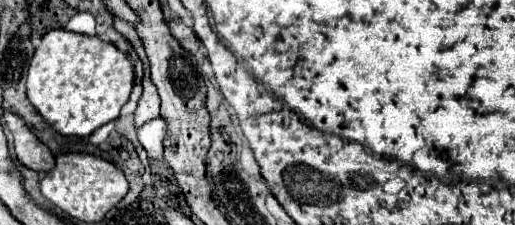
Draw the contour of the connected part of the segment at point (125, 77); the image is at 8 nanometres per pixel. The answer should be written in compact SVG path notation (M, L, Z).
M56 28L44 34L28 68L28 100L62 136L90 136L96 128L116 120L130 96L134 66L114 44L98 36L80 36Z

